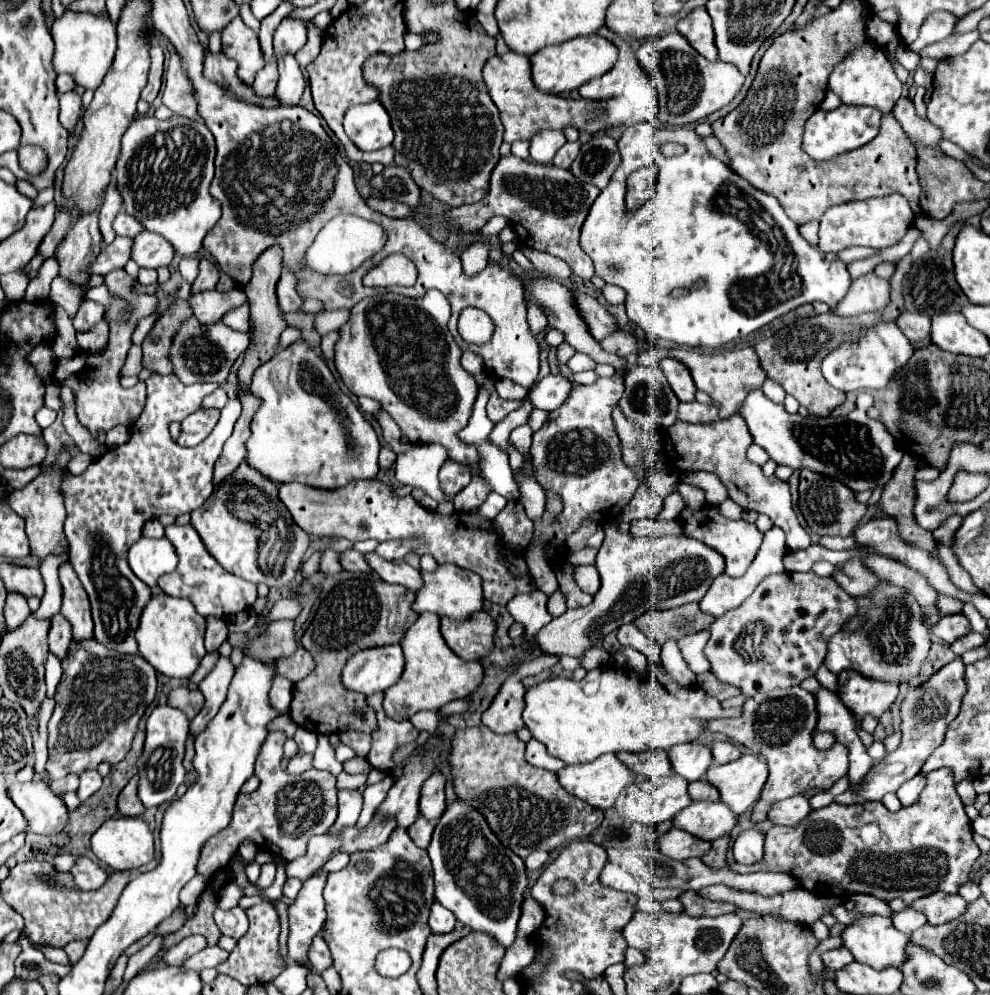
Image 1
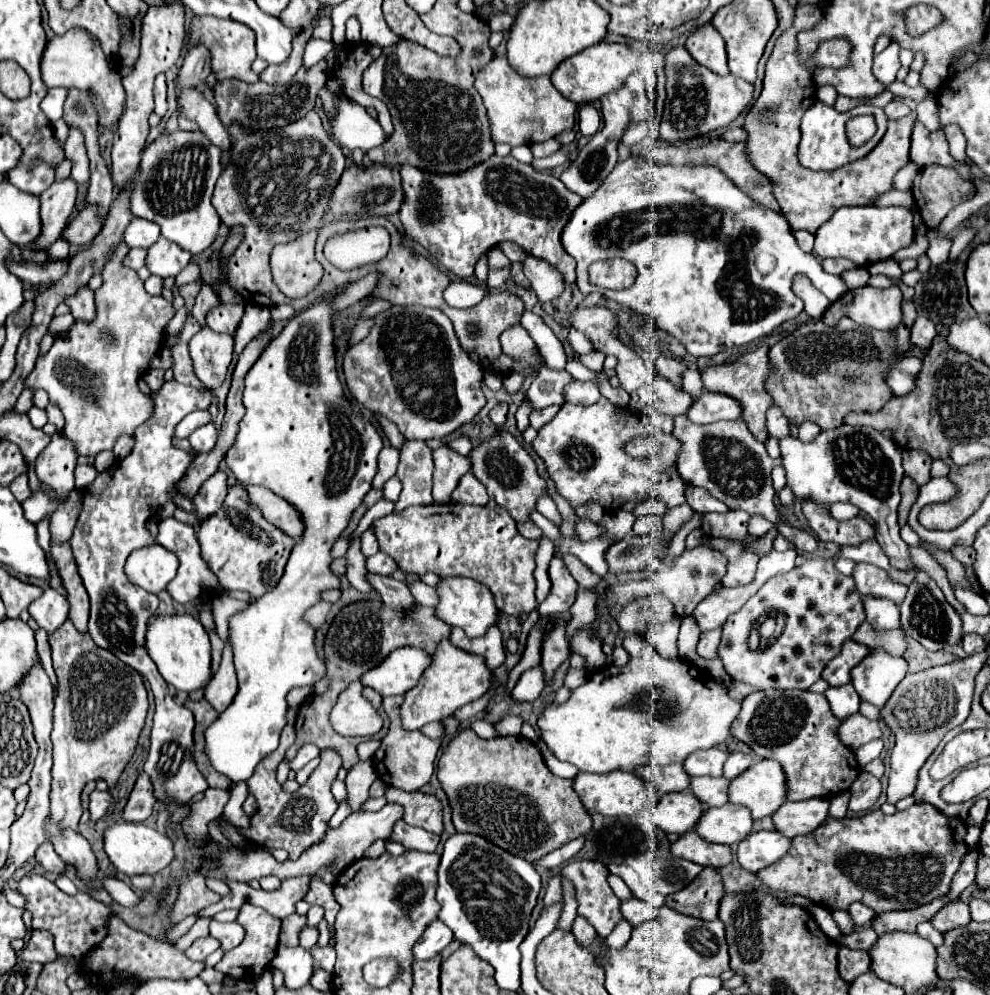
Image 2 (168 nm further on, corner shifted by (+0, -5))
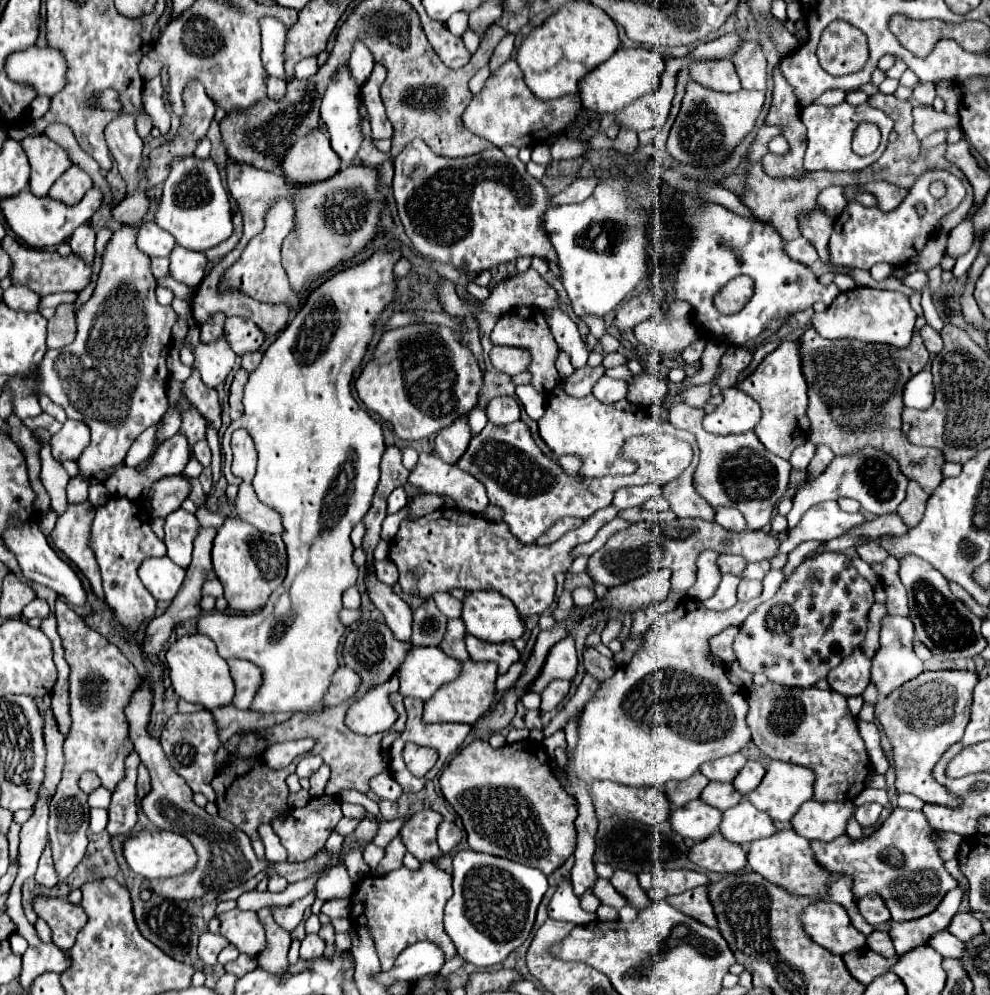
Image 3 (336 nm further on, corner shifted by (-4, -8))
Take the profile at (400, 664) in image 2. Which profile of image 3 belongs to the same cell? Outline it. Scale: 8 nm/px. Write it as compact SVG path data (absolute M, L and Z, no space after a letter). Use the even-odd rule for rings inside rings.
M413 647L397 669L399 693L403 697L417 697L417 699L427 701L443 683L455 679L455 675L459 675L459 671L461 671L461 663L451 659L443 651L439 651L439 647Z

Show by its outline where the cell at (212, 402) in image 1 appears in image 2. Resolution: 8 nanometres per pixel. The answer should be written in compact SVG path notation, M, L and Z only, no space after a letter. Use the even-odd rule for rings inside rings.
M207 410L187 414L187 416L177 424L177 428L175 428L175 438L179 438L179 440L189 438L189 436L191 436L191 432L193 432L195 428L199 428L199 426L207 424L209 420L211 420L211 416L209 416L209 412L207 412Z

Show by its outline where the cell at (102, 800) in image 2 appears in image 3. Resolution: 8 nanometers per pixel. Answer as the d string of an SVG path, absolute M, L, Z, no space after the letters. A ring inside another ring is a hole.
M133 753L127 757L127 777L111 795L109 805L109 823L107 831L111 835L127 835L131 833L133 825L137 823L137 805L135 805L135 779L137 779L137 767L139 767L139 755Z

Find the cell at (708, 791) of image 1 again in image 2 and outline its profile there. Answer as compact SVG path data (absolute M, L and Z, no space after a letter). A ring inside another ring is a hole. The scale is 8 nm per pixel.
M693 778L691 792L705 804L705 806L723 806L729 802L727 796L729 780L727 778Z

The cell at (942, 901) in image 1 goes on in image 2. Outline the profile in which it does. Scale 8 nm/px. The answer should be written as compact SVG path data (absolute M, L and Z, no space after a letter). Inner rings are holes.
M957 900L947 904L947 908L941 908L937 912L937 916L931 920L931 924L939 930L939 932L949 932L951 928L959 928L959 926L967 926L971 922L971 914L969 914L969 904Z

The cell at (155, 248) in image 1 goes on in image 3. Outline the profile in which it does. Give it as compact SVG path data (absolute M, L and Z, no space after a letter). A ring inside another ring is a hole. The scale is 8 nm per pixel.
M175 247L169 255L169 275L185 285L199 285L207 267L203 253L195 253L183 247Z

